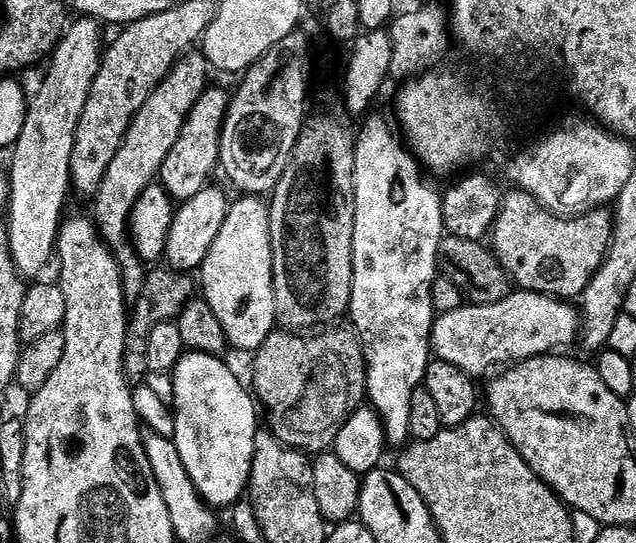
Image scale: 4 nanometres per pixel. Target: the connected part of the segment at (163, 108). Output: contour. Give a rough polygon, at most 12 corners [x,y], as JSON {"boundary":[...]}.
{"boundary":[[191,51],[152,91],[92,198],[127,302],[148,276],[132,207],[159,180],[211,67]]}

